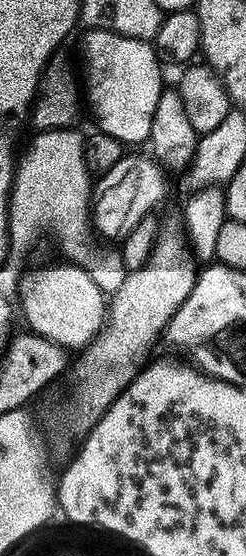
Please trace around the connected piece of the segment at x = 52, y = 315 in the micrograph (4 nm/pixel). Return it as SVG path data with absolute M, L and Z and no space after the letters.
M60 262L50 268L26 271L19 284L19 305L25 314L28 331L42 336L66 350L84 349L105 326L107 294L95 286L95 278L72 262Z

